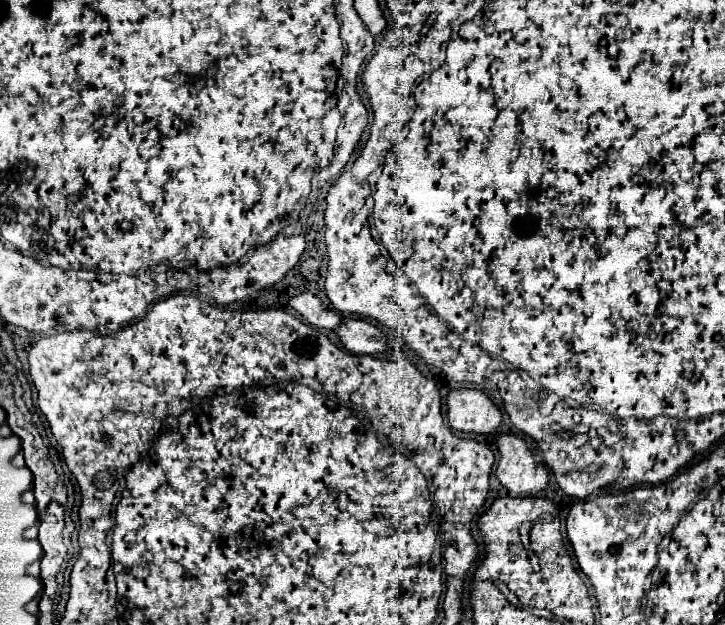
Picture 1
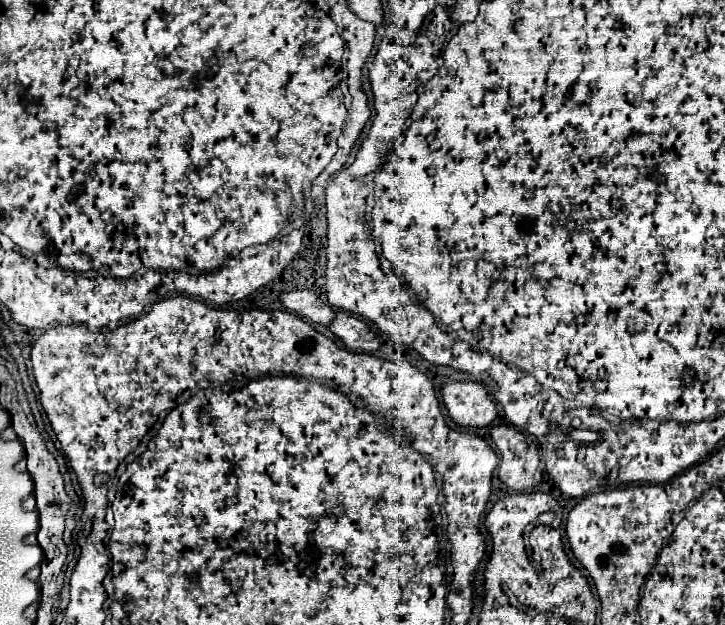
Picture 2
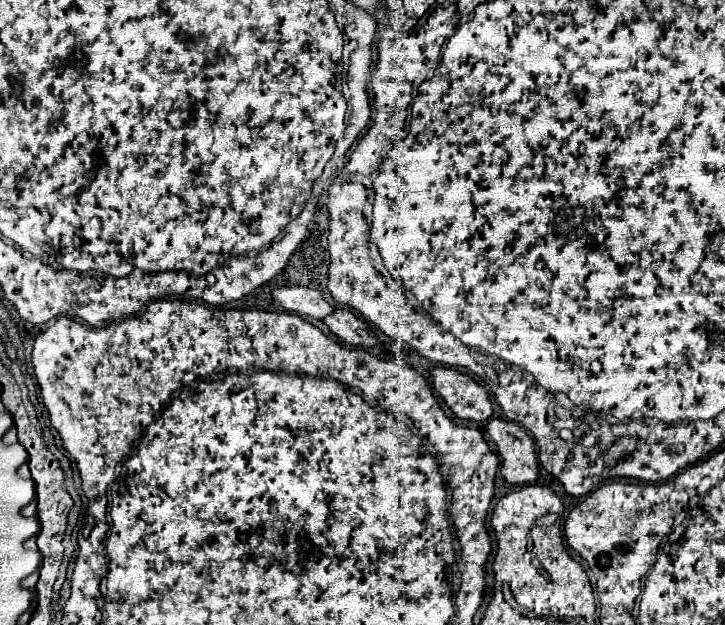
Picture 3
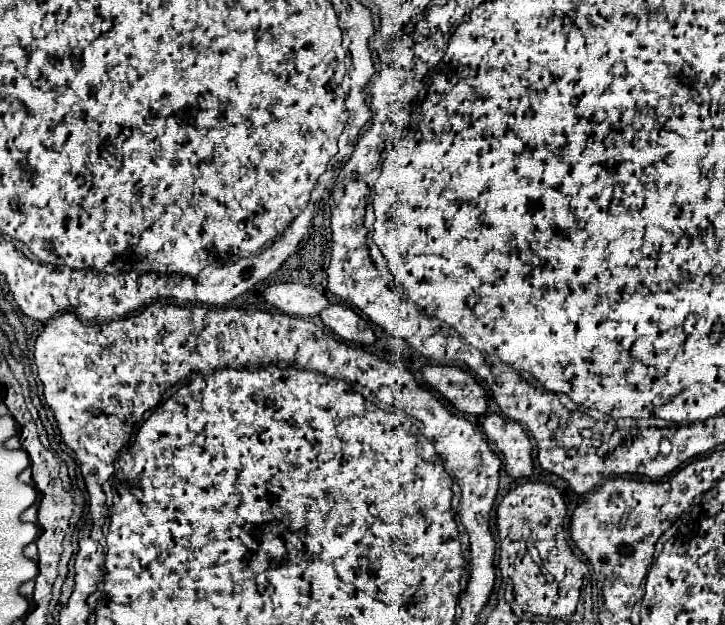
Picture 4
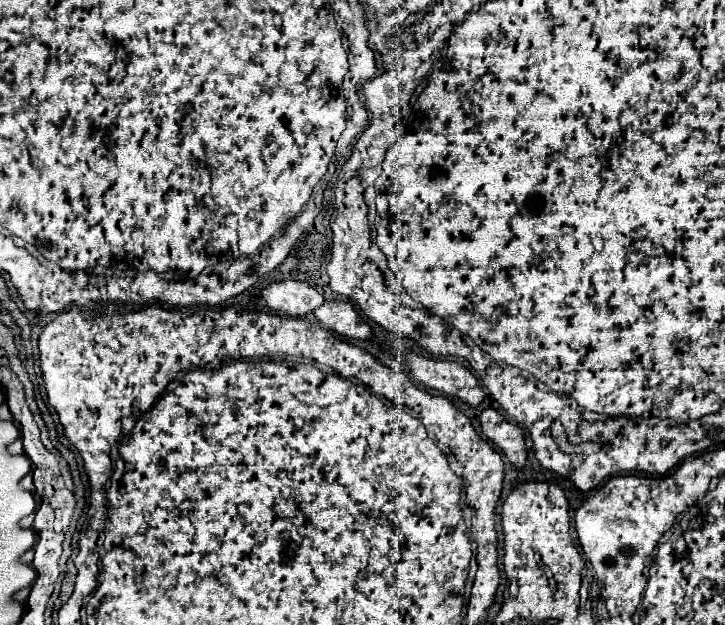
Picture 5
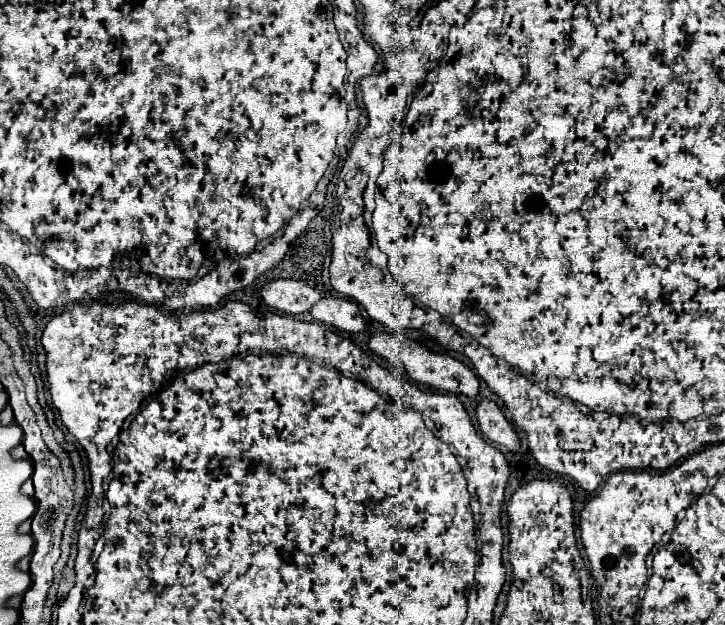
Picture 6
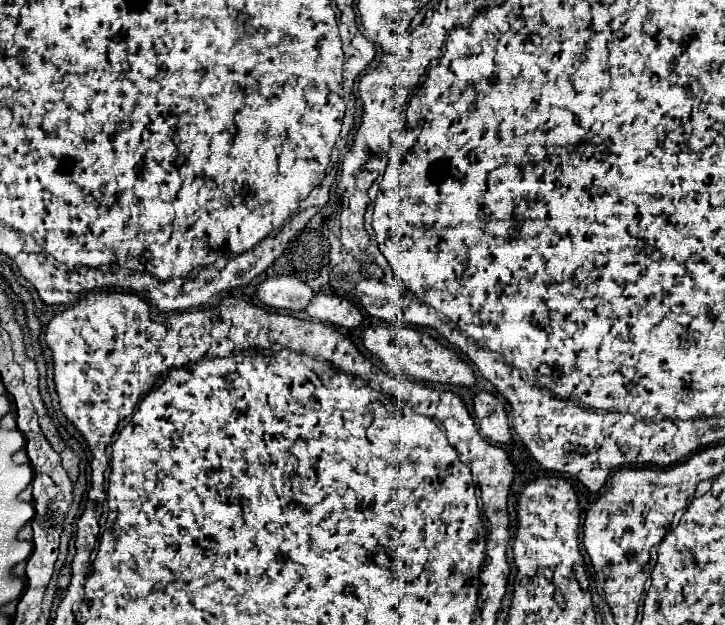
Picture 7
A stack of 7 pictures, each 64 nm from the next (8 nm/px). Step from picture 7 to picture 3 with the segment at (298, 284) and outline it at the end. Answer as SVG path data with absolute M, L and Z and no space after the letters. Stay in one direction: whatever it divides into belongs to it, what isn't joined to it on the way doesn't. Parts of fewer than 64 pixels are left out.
M306 286L276 288L272 292L272 298L286 312L292 312L298 316L310 316L310 318L318 318L318 320L322 320L324 316L328 316L334 310L318 290L312 290Z

